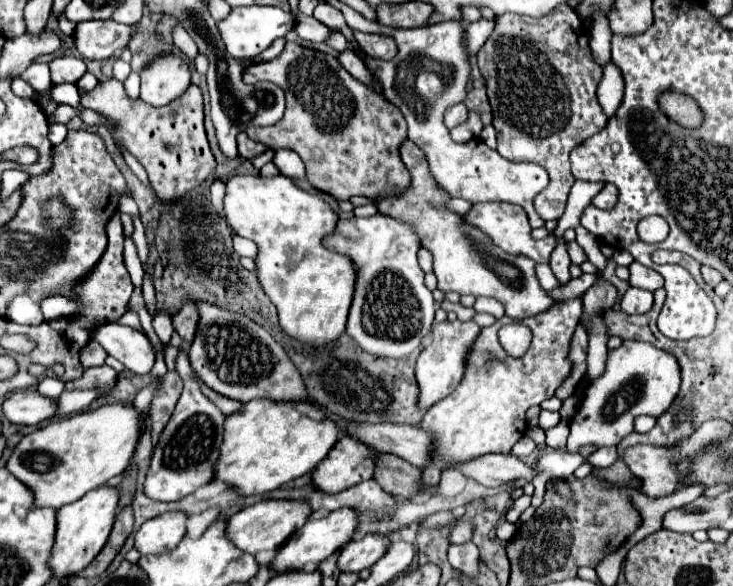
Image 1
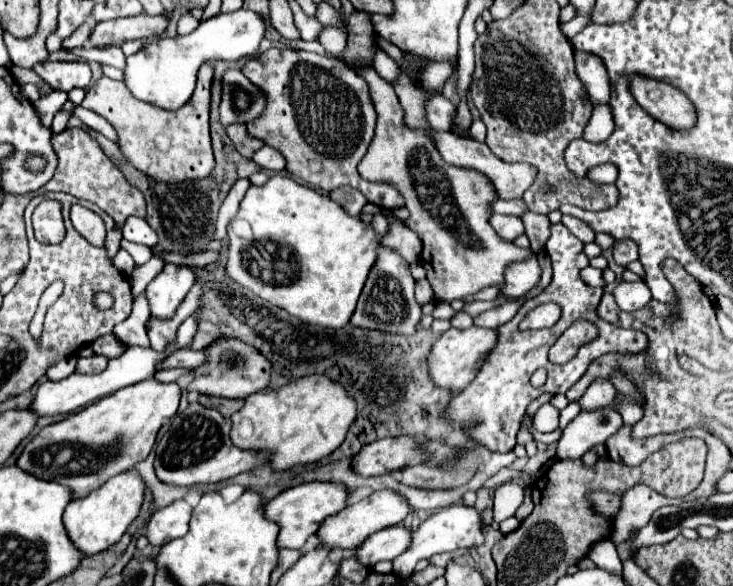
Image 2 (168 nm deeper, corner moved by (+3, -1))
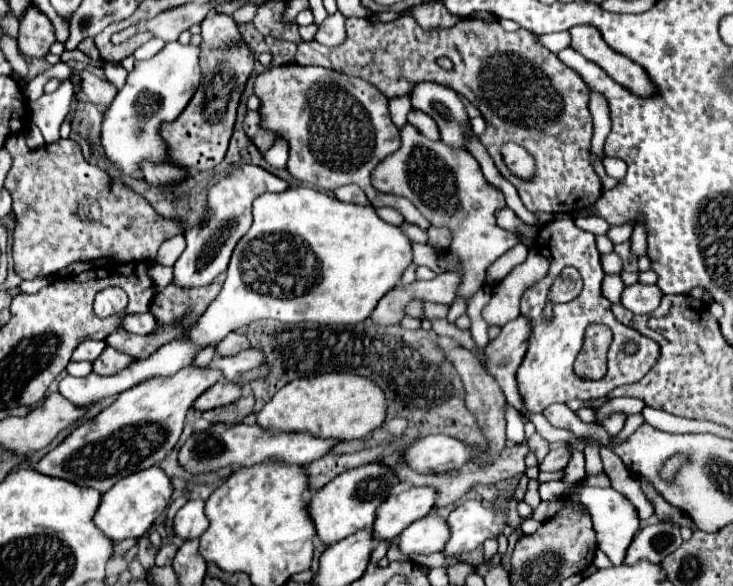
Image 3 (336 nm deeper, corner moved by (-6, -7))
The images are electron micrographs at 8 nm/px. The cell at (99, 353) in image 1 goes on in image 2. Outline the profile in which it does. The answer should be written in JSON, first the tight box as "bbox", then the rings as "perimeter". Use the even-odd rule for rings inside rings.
{"bbox":[90,334,126,360],"perimeter":[[[108,334],[108,336],[100,336],[98,340],[94,340],[94,342],[90,344],[90,348],[94,350],[94,354],[106,356],[108,360],[120,356],[120,354],[126,350],[126,348],[112,336],[112,334]]]}

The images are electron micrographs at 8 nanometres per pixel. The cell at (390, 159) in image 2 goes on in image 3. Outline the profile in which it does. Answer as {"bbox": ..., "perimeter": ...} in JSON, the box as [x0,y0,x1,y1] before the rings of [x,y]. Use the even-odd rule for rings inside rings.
{"bbox":[373,124,519,298],"perimeter":[[[411,124],[401,128],[401,148],[373,170],[373,186],[381,192],[405,196],[433,226],[447,226],[453,230],[449,252],[461,258],[461,264],[453,270],[463,276],[457,296],[471,298],[483,286],[485,270],[501,254],[519,244],[513,232],[495,224],[495,210],[505,206],[505,198],[499,190],[487,184],[479,162],[467,150],[453,150],[439,140],[433,142],[421,136]]]}

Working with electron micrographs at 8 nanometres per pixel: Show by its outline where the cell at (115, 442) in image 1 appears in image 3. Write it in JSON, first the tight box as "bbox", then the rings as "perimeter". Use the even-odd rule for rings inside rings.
{"bbox":[35,364,221,492],"perimeter":[[[189,364],[175,376],[149,378],[147,382],[121,392],[109,408],[77,426],[57,448],[41,458],[35,470],[65,478],[77,486],[107,492],[123,476],[159,464],[175,448],[183,432],[187,410],[193,406],[195,398],[211,388],[221,376],[221,370]]]}

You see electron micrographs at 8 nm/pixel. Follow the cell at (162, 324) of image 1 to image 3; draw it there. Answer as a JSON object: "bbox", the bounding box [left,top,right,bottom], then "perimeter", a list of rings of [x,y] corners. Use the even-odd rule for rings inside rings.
{"bbox":[173,164,289,288],"perimeter":[[[243,164],[225,178],[221,178],[219,182],[215,182],[207,194],[205,220],[185,234],[187,248],[173,266],[175,268],[173,282],[181,288],[197,288],[211,284],[217,274],[227,270],[235,244],[251,226],[251,202],[263,192],[285,192],[287,188],[289,184],[285,180],[255,164]]]}

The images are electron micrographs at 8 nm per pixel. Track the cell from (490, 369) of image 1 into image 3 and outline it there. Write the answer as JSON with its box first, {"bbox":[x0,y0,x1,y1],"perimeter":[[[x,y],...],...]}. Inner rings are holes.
{"bbox":[517,218,659,412],"perimeter":[[[571,218],[551,220],[537,234],[537,250],[541,250],[541,254],[547,256],[549,272],[545,278],[541,278],[533,286],[529,286],[521,298],[521,314],[525,314],[533,320],[529,350],[527,350],[523,362],[517,370],[517,386],[519,386],[521,398],[525,400],[527,408],[531,412],[541,412],[553,402],[569,402],[575,398],[593,400],[593,398],[607,396],[617,386],[633,384],[633,382],[641,380],[651,370],[651,366],[655,364],[655,360],[659,356],[659,344],[655,340],[649,340],[647,336],[639,334],[637,330],[615,320],[615,316],[611,312],[611,302],[601,294],[601,280],[603,280],[605,272],[601,270],[599,250],[595,246],[595,236],[577,228]],[[565,266],[575,266],[581,272],[583,290],[573,302],[567,302],[563,306],[553,306],[553,318],[545,318],[543,308],[547,304],[547,290]],[[589,324],[605,324],[611,330],[615,330],[615,338],[613,338],[609,352],[607,352],[609,372],[605,374],[605,378],[601,378],[597,382],[595,380],[581,380],[573,372],[573,362],[575,362],[575,358],[583,346],[585,328]],[[627,340],[637,342],[637,346],[639,346],[637,354],[627,356],[623,352],[623,344]]]}

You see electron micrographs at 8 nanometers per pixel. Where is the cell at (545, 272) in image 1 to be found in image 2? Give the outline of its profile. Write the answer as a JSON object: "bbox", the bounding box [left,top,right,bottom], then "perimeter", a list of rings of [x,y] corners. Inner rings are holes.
{"bbox":[500,256,540,298],"perimeter":[[[536,256],[526,260],[526,262],[516,262],[516,264],[510,264],[506,268],[506,284],[504,288],[500,290],[500,294],[506,294],[506,296],[512,296],[512,298],[518,298],[526,292],[530,292],[534,286],[538,286],[540,282],[540,266],[538,266],[538,260]]]}

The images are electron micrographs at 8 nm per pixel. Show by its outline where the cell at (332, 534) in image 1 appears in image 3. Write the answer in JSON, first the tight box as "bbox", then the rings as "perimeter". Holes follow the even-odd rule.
{"bbox":[373,486,437,538],"perimeter":[[[431,486],[409,488],[401,494],[389,496],[377,510],[377,522],[373,524],[375,538],[397,538],[409,524],[431,512],[435,498],[437,490]]]}

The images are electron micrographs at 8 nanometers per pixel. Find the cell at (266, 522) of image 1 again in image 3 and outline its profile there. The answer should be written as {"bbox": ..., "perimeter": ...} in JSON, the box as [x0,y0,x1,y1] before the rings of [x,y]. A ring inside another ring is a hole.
{"bbox":[309,462,399,544],"perimeter":[[[371,462],[363,466],[355,466],[351,470],[345,470],[343,474],[335,476],[327,486],[323,486],[311,500],[309,514],[313,518],[313,524],[317,528],[317,538],[323,544],[333,544],[339,542],[357,530],[371,528],[375,522],[375,512],[381,502],[385,502],[385,496],[389,496],[389,490],[399,484],[393,468]]]}

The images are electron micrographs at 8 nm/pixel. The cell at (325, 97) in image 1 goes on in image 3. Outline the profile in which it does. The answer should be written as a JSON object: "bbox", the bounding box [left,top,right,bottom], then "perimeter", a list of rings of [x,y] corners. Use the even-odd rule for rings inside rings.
{"bbox":[255,64,431,230],"perimeter":[[[289,64],[289,66],[273,66],[271,70],[265,70],[255,80],[255,94],[261,98],[259,112],[261,112],[263,126],[267,130],[275,132],[277,136],[283,136],[289,142],[287,170],[295,178],[299,178],[305,184],[319,188],[319,190],[335,190],[335,188],[345,186],[345,184],[357,184],[365,192],[365,196],[369,198],[373,208],[393,206],[399,212],[403,212],[403,216],[409,224],[415,224],[421,230],[427,230],[431,226],[429,220],[407,198],[401,198],[395,194],[383,194],[383,192],[375,190],[371,184],[373,168],[383,158],[387,158],[389,154],[399,150],[401,136],[389,118],[387,98],[381,92],[373,90],[373,86],[369,82],[363,82],[359,78],[351,78],[345,74],[335,74],[335,80],[331,84],[321,86],[319,82],[315,82],[309,88],[303,88],[297,84],[297,64]]]}

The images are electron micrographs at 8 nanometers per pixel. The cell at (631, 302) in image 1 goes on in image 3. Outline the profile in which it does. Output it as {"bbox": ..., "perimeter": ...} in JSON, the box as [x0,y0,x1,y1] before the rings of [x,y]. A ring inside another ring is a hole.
{"bbox":[621,284,663,314],"perimeter":[[[633,284],[633,286],[627,286],[623,290],[623,298],[621,298],[621,304],[635,312],[635,314],[651,314],[659,302],[661,302],[663,294],[661,294],[661,288],[659,286],[649,286],[649,284]]]}

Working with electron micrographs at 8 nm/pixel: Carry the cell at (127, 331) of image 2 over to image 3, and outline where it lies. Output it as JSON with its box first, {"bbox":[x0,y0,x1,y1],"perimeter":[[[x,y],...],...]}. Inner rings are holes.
{"bbox":[149,262,173,292],"perimeter":[[[153,262],[151,268],[149,268],[149,276],[151,276],[151,280],[155,282],[157,292],[161,292],[161,290],[173,280],[173,268]]]}

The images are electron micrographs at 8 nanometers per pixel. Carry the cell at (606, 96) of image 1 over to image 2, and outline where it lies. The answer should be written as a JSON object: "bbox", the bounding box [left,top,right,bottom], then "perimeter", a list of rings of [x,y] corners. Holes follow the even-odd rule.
{"bbox":[584,104,614,142],"perimeter":[[[596,104],[592,110],[592,118],[584,130],[584,140],[602,142],[612,134],[612,128],[614,128],[612,108],[608,108],[608,104]]]}

